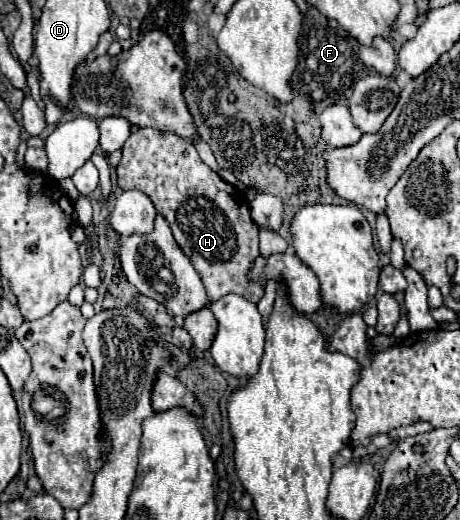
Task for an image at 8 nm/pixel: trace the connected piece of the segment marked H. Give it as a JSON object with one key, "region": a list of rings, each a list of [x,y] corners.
{"region":[[[151,127],[135,129],[123,145],[123,157],[117,167],[117,185],[123,191],[143,191],[153,201],[155,209],[167,219],[175,241],[201,275],[209,301],[217,301],[227,293],[237,293],[253,303],[263,297],[263,287],[257,281],[247,279],[247,269],[259,255],[257,225],[249,215],[249,201],[241,189],[225,183],[213,169],[209,169],[191,143],[181,141],[175,133],[163,133]]]}

